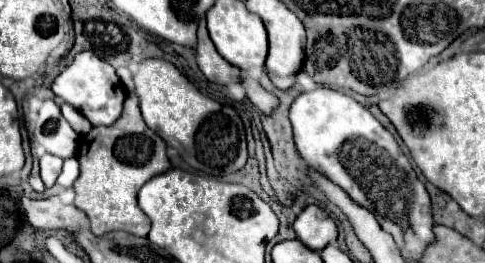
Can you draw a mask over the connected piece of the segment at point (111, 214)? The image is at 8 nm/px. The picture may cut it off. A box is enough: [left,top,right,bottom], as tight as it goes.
[75,94,167,236]

